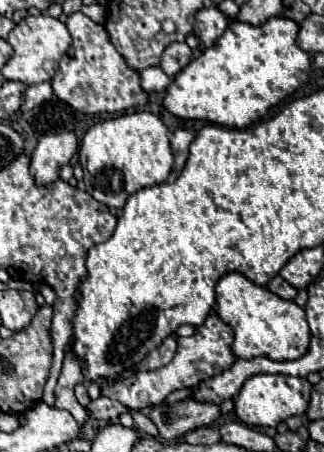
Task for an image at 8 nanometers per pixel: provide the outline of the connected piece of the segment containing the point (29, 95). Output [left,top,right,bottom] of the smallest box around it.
[18,82,52,112]

